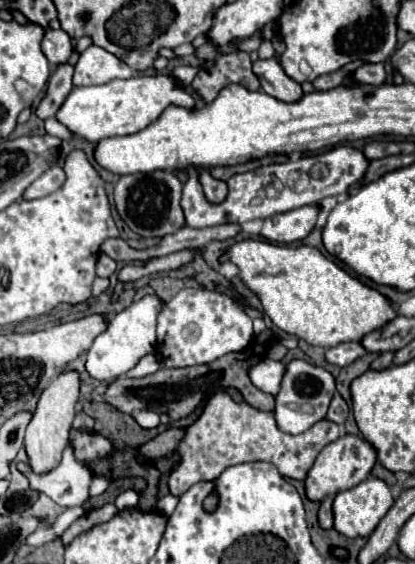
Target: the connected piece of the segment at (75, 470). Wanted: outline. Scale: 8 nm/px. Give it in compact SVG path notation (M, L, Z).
M70 445L66 447L60 465L46 475L34 475L28 463L18 463L18 469L28 475L32 489L46 493L62 507L76 507L88 499L92 469L72 457Z

